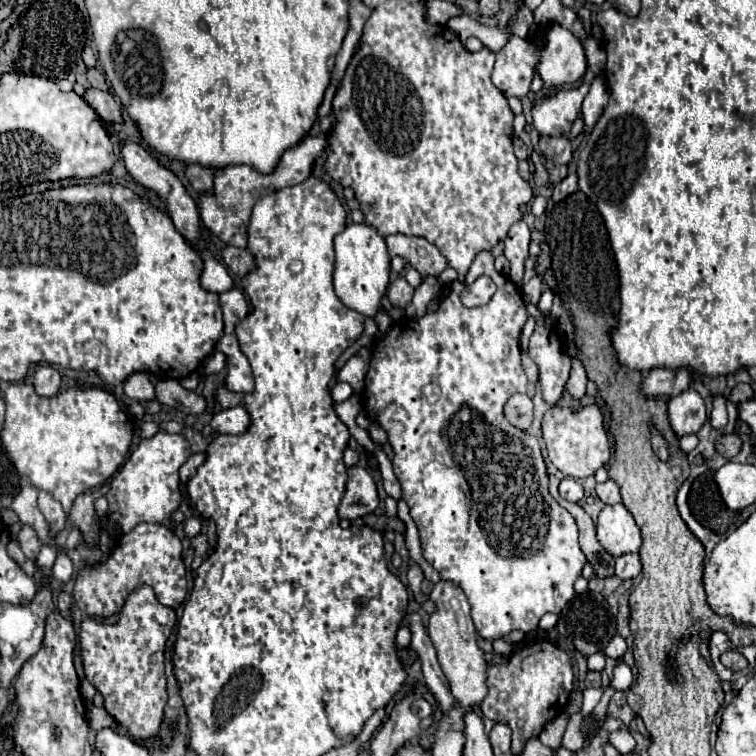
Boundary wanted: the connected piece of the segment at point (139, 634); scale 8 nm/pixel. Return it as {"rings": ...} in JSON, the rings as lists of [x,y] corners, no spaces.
{"rings":[[[150,586],[134,590],[116,624],[84,620],[80,632],[82,664],[88,682],[102,694],[108,714],[122,724],[136,740],[156,736],[164,716],[166,674],[164,644],[176,624],[176,610],[160,604]]]}

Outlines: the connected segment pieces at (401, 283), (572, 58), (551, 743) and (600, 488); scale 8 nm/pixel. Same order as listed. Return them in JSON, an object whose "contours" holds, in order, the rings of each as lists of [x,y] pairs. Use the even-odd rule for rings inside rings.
{"contours":[[[[396,278],[396,280],[390,284],[386,298],[390,300],[392,306],[404,310],[404,308],[412,302],[412,294],[414,294],[414,288],[412,288],[404,278]]],[[[558,24],[546,26],[542,38],[510,38],[508,44],[496,54],[496,64],[492,70],[492,84],[504,94],[504,96],[526,96],[530,90],[530,82],[534,76],[534,70],[540,72],[546,86],[562,86],[572,84],[584,78],[586,72],[586,54],[580,44],[580,40],[566,28]]],[[[560,714],[558,718],[554,718],[550,724],[546,724],[546,728],[540,732],[540,742],[552,750],[558,750],[562,744],[562,734],[566,730],[568,724],[568,714]]],[[[606,480],[606,482],[598,484],[596,486],[596,494],[598,494],[598,498],[604,504],[618,504],[618,502],[622,502],[620,500],[620,492],[618,492],[618,486],[616,486],[614,480]]]]}

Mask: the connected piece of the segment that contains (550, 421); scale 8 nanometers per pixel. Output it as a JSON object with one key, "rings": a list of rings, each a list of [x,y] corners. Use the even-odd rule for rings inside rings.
{"rings":[[[596,404],[584,406],[582,410],[566,410],[560,406],[550,408],[542,420],[542,432],[544,432],[546,446],[548,446],[550,462],[564,476],[586,478],[610,460],[612,442],[610,442],[608,430],[604,426],[602,410]]]}

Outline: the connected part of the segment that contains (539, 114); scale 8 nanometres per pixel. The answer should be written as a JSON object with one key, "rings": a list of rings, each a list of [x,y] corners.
{"rings":[[[584,80],[578,88],[558,90],[554,94],[546,94],[544,98],[532,100],[534,128],[542,136],[568,134],[588,90],[590,90],[590,82]]]}

